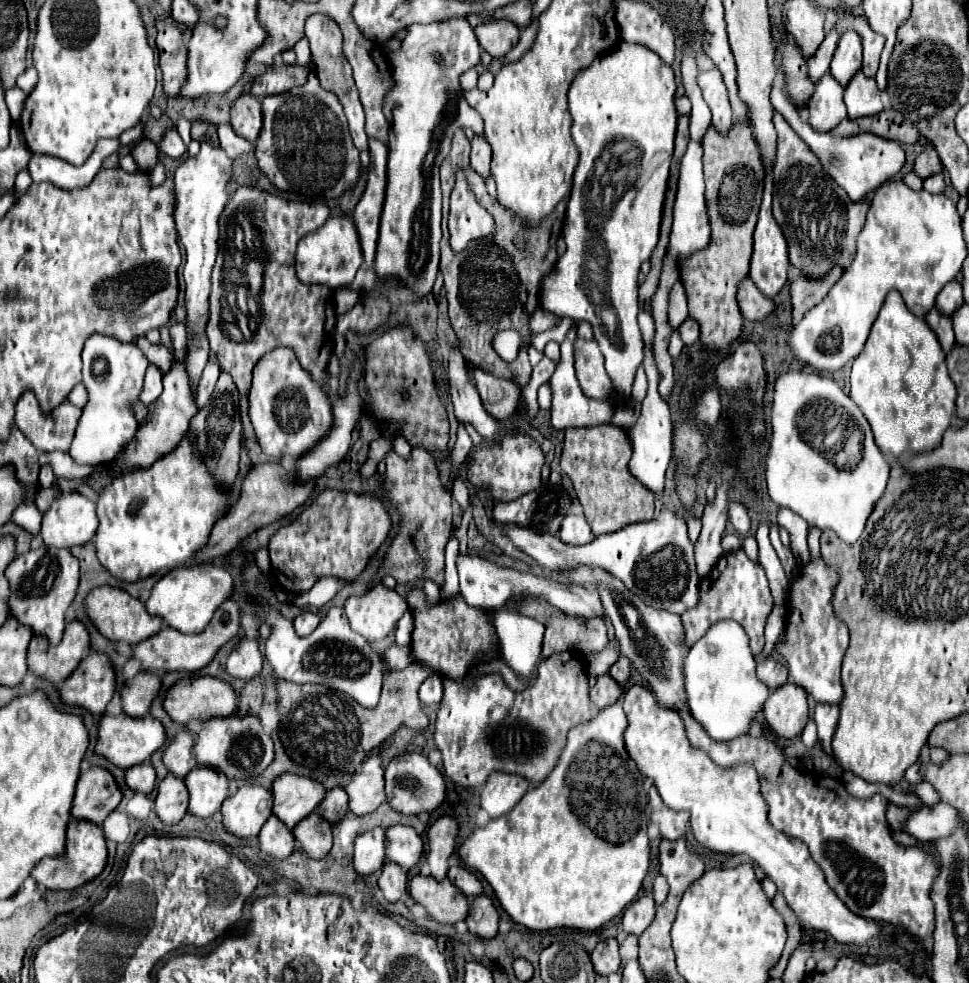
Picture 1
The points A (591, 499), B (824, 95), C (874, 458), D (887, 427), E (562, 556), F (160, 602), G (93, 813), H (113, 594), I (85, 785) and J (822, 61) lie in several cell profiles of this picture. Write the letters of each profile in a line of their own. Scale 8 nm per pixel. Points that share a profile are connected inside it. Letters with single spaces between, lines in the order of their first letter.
A
B
C
D
E
F
G I
H
J

